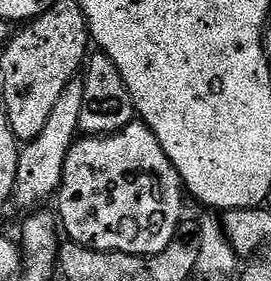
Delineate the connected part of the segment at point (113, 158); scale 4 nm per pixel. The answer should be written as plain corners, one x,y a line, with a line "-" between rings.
134,121
126,125
122,131
116,131
113,135
81,137
76,140
67,153
60,190
55,195
55,202
57,201
55,211
59,216
59,223
63,228
64,234
66,231
69,234
66,236
72,242
83,245
87,249
91,249
92,251
118,251
119,253
127,253
128,255
158,255
159,253
163,253
163,249
167,249
167,245
171,245
177,238
177,229
183,222
183,216
181,216
181,195
183,196
183,184
179,173
171,165
167,153
163,153
159,141
155,137
155,133
151,133
151,129
147,124

